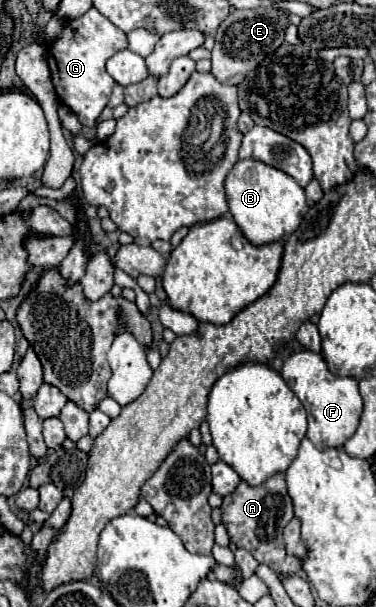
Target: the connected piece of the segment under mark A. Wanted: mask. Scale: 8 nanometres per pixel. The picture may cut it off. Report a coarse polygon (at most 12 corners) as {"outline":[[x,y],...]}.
{"outline":[[283,473],[223,499],[229,537],[279,575],[301,571],[281,531],[293,517]]}

